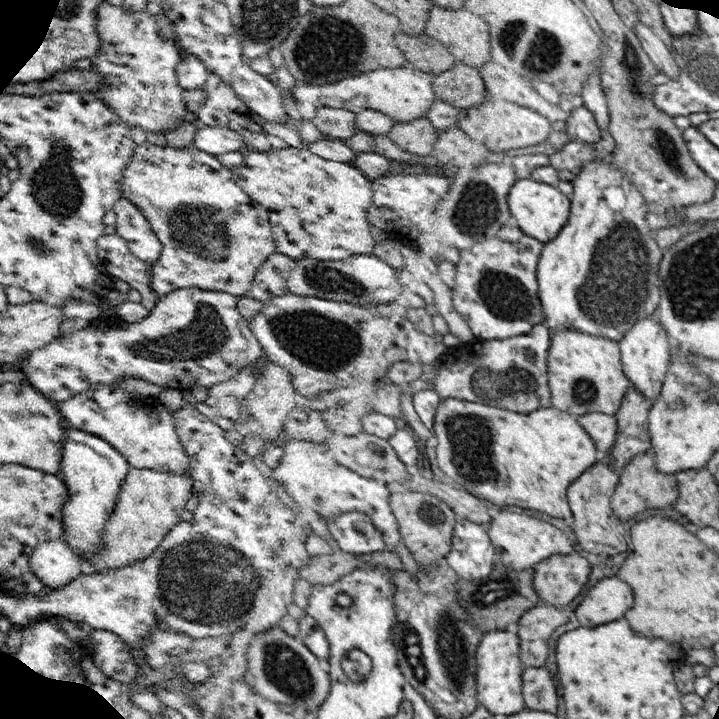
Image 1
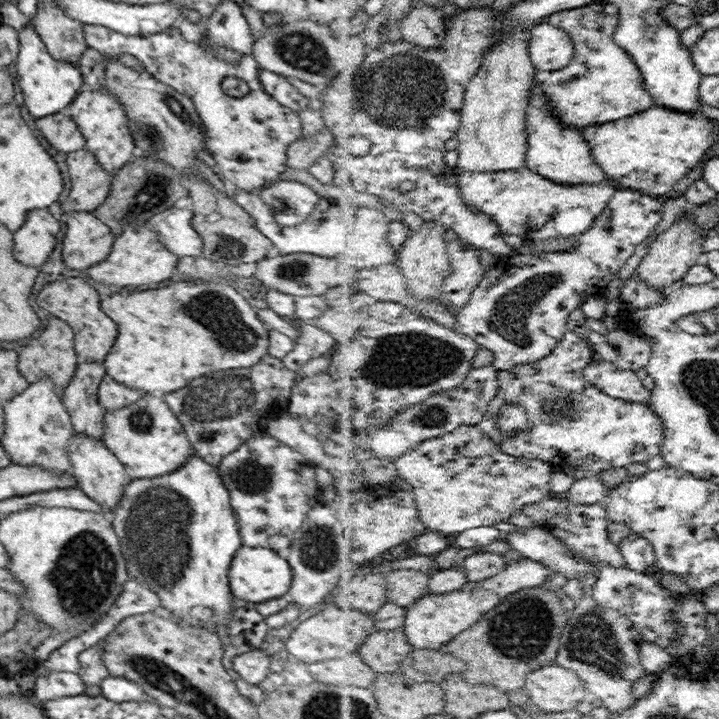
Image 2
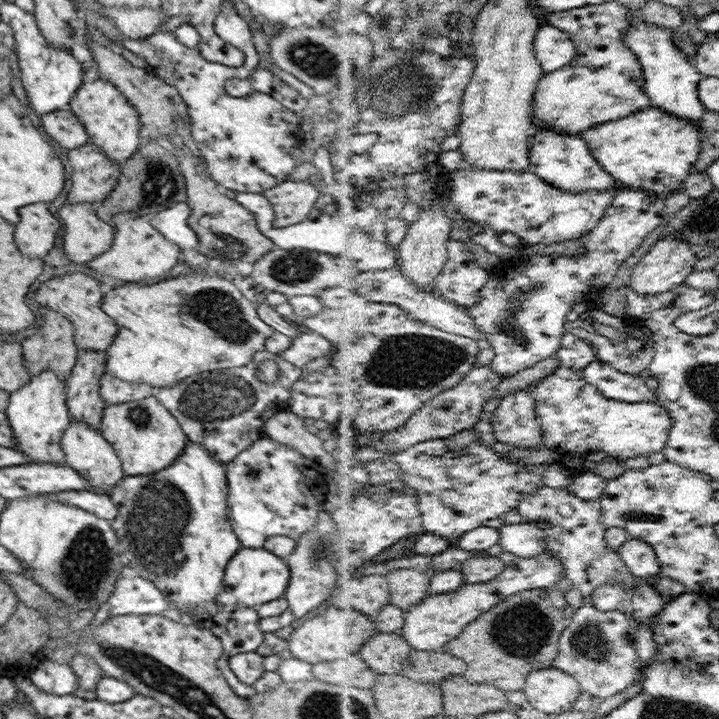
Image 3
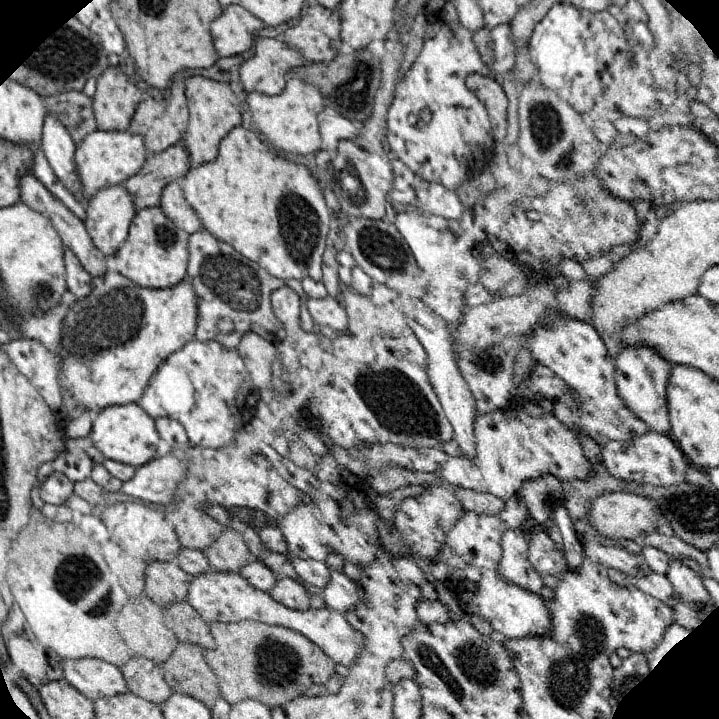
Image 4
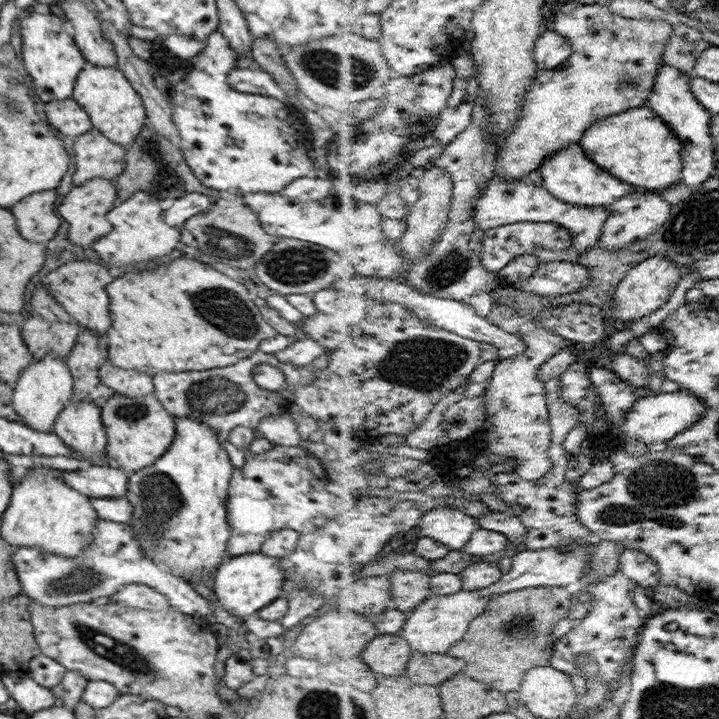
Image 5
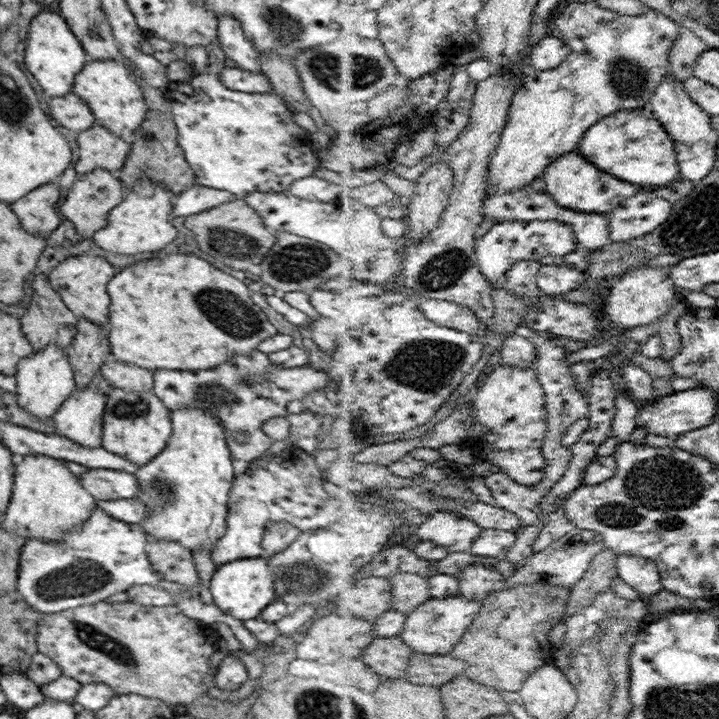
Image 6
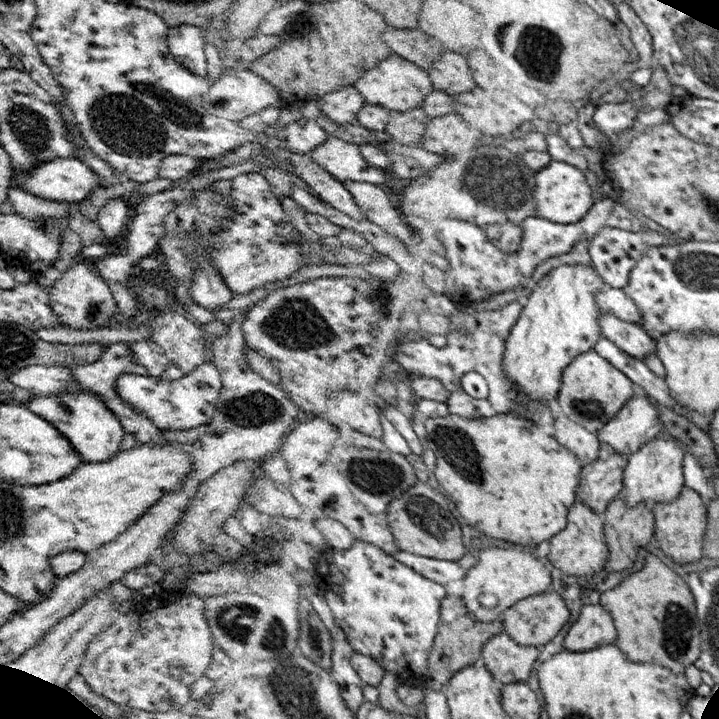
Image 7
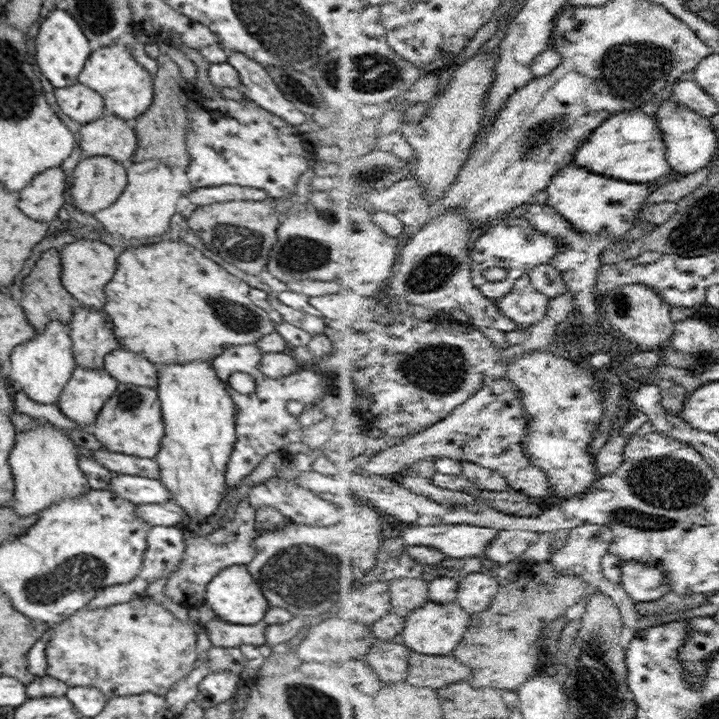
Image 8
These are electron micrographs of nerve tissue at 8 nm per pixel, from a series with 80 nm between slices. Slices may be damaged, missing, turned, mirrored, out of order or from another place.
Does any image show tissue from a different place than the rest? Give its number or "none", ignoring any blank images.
none

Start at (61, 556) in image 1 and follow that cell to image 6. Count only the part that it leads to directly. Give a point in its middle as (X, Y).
(552, 52)

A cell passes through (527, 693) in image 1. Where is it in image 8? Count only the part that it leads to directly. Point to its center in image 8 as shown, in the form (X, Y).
(80, 103)

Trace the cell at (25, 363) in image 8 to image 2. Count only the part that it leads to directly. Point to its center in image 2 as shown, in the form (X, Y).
(37, 429)

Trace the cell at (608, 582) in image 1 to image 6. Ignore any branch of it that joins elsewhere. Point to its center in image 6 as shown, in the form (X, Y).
(36, 213)

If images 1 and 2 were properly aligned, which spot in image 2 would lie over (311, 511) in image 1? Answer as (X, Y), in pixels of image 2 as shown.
(339, 202)

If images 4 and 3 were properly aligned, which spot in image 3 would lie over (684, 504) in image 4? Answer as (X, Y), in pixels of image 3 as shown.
(688, 225)

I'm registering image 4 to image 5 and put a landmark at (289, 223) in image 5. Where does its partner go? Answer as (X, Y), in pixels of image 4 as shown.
(409, 214)

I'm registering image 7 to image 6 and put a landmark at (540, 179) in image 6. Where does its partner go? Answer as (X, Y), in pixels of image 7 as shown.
(122, 454)

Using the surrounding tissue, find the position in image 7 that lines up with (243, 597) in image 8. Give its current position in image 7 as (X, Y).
(560, 187)

